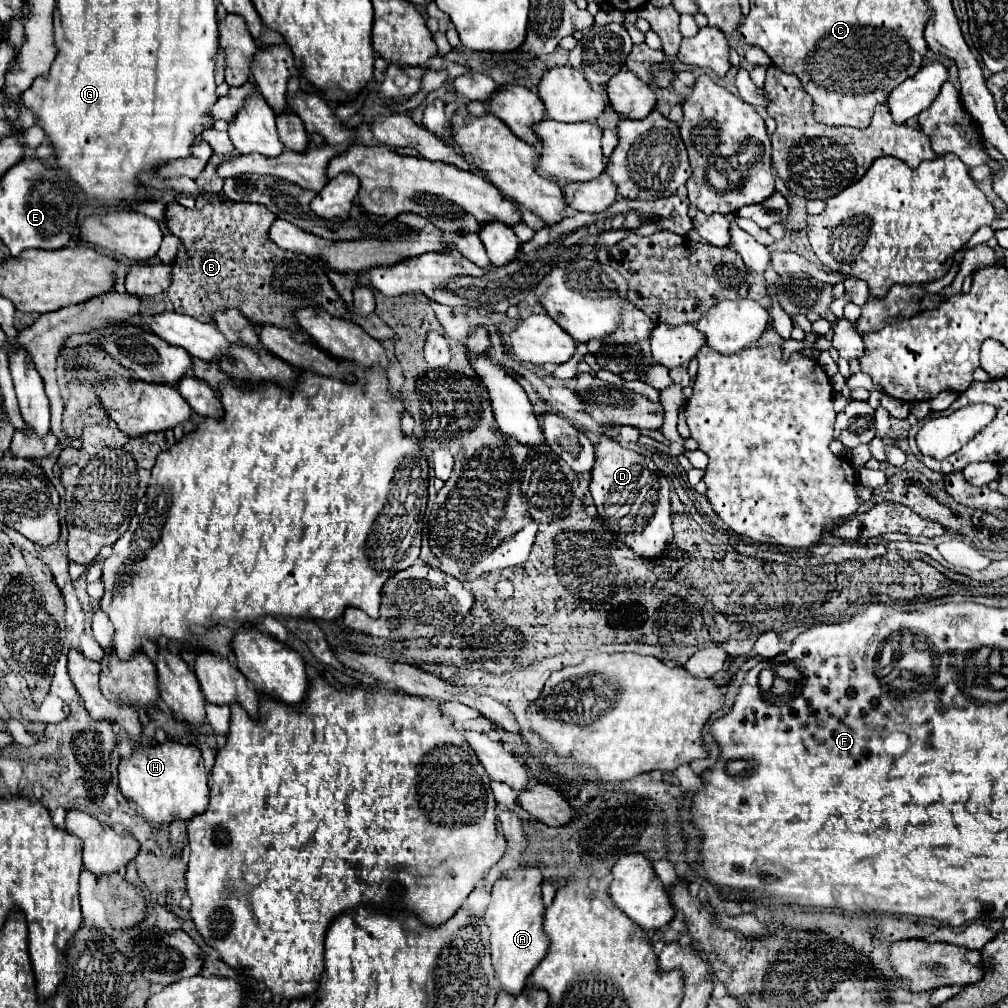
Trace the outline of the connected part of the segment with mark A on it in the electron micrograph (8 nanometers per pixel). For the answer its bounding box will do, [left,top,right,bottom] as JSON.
[484,867,548,995]

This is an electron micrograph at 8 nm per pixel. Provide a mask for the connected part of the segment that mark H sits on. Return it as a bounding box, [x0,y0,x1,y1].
[120,739,208,823]

